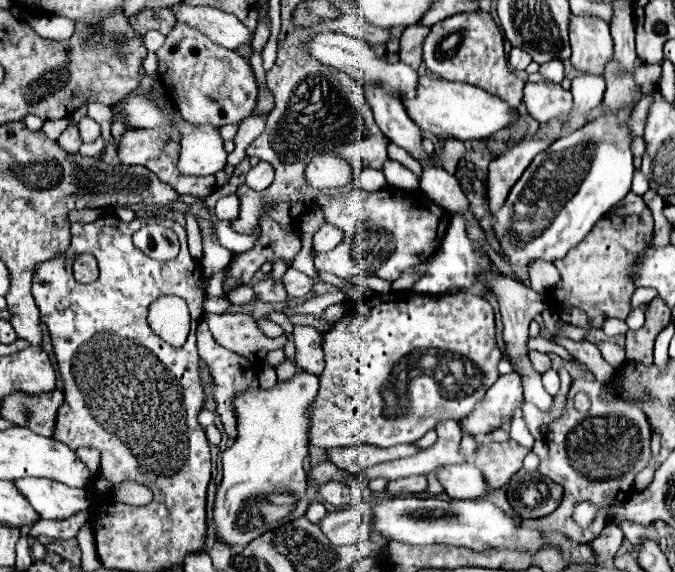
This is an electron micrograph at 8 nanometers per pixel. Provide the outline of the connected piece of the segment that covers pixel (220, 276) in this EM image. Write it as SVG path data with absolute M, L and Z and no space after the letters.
M225 269L218 271L216 275L212 275L212 279L210 279L210 287L208 287L208 295L216 295L216 297L224 296L224 279Z

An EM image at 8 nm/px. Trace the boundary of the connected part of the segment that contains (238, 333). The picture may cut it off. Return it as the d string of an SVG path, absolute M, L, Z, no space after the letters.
M226 313L226 315L206 315L204 321L208 323L216 343L226 347L228 351L234 351L242 357L248 357L250 361L262 361L268 351L282 349L286 345L286 337L270 339L254 321L252 315L244 313Z

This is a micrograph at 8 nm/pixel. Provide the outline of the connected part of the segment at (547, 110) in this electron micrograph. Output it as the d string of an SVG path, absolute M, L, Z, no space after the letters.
M528 81L524 87L524 103L528 113L538 123L544 123L552 117L562 117L562 121L566 121L568 111L572 111L572 93L564 91L558 83L552 81Z

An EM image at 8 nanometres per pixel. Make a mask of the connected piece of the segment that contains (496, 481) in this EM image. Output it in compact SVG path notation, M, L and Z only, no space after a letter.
M514 441L478 443L474 465L484 473L490 489L504 487L523 465L526 449Z

